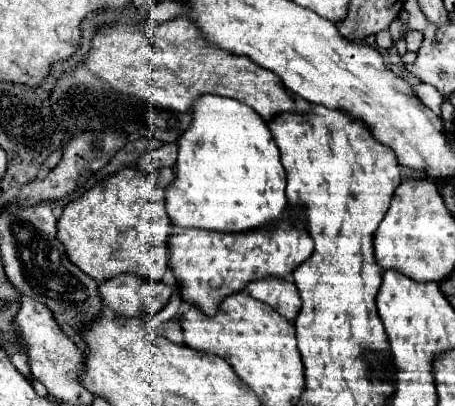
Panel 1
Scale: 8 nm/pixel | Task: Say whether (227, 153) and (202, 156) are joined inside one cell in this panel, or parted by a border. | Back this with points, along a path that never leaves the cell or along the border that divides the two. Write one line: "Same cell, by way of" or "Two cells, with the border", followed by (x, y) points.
Same cell, by way of (215, 161)

